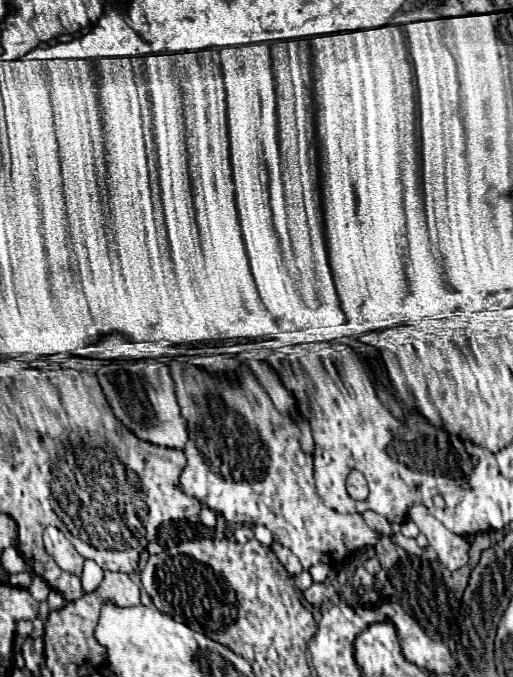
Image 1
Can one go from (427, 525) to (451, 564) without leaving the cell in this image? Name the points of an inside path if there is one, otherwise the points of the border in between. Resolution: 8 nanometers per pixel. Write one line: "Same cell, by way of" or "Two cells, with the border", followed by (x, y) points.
Same cell, by way of (438, 530), (447, 558)

